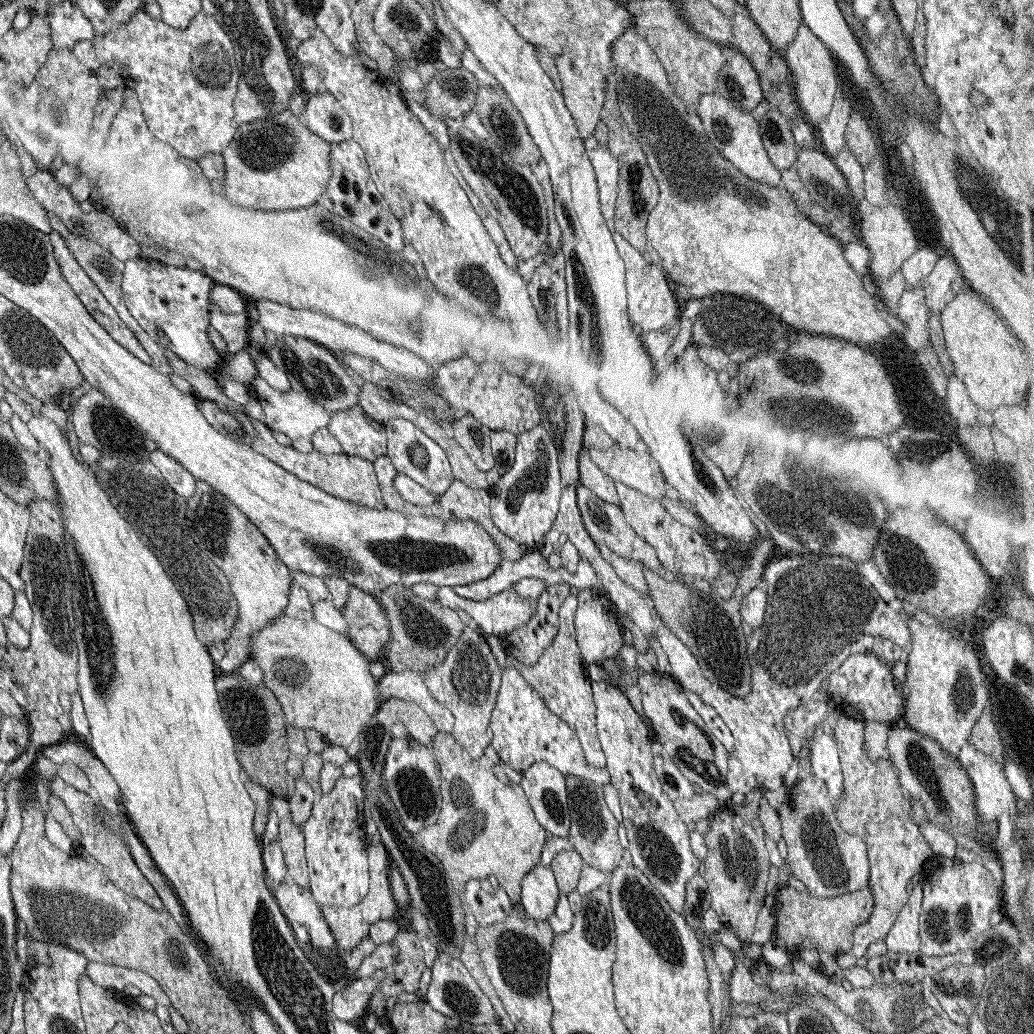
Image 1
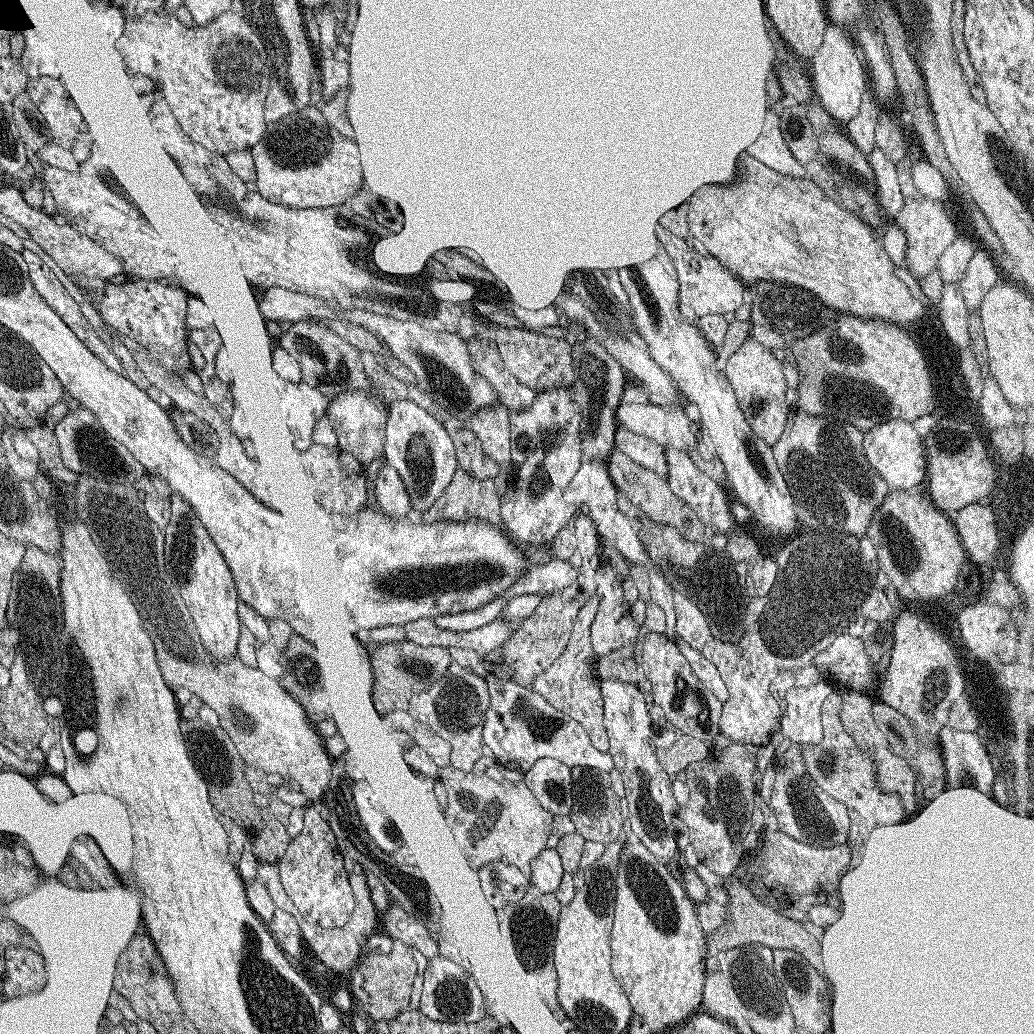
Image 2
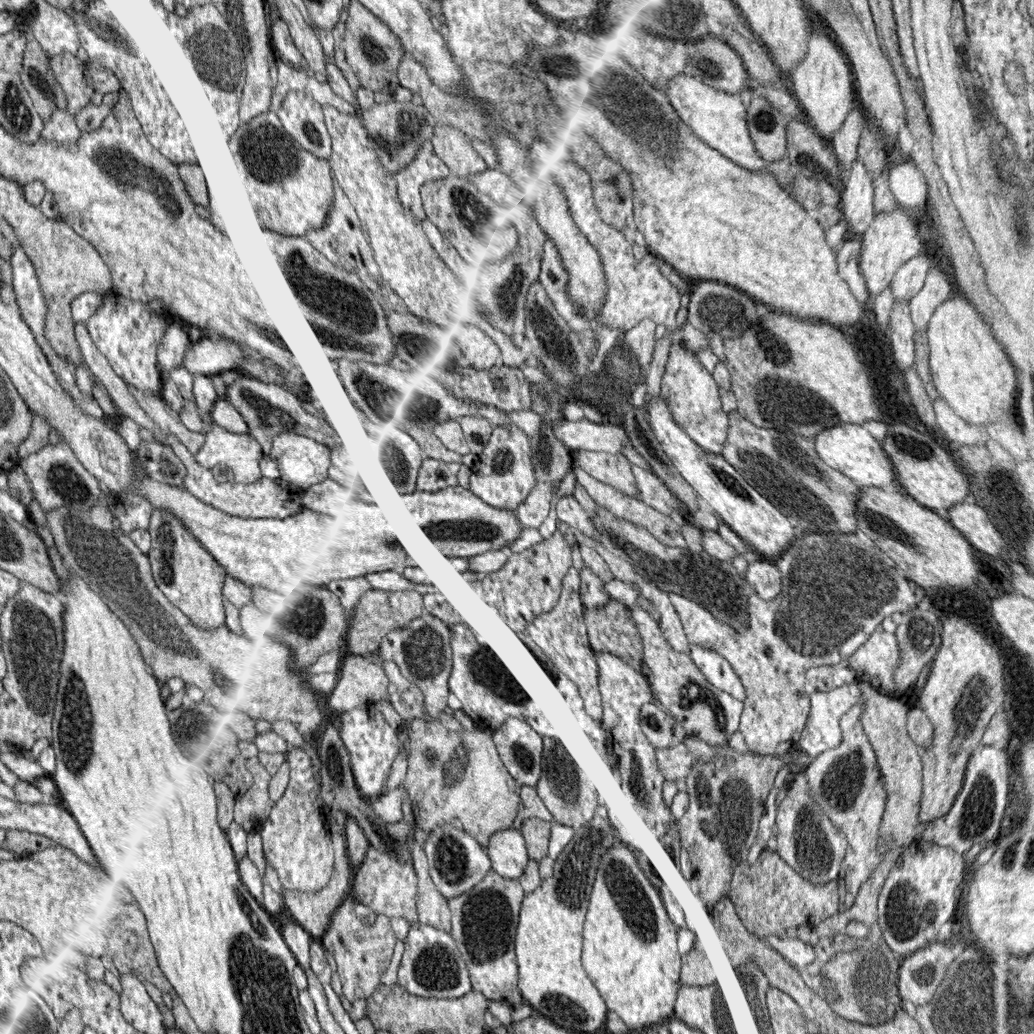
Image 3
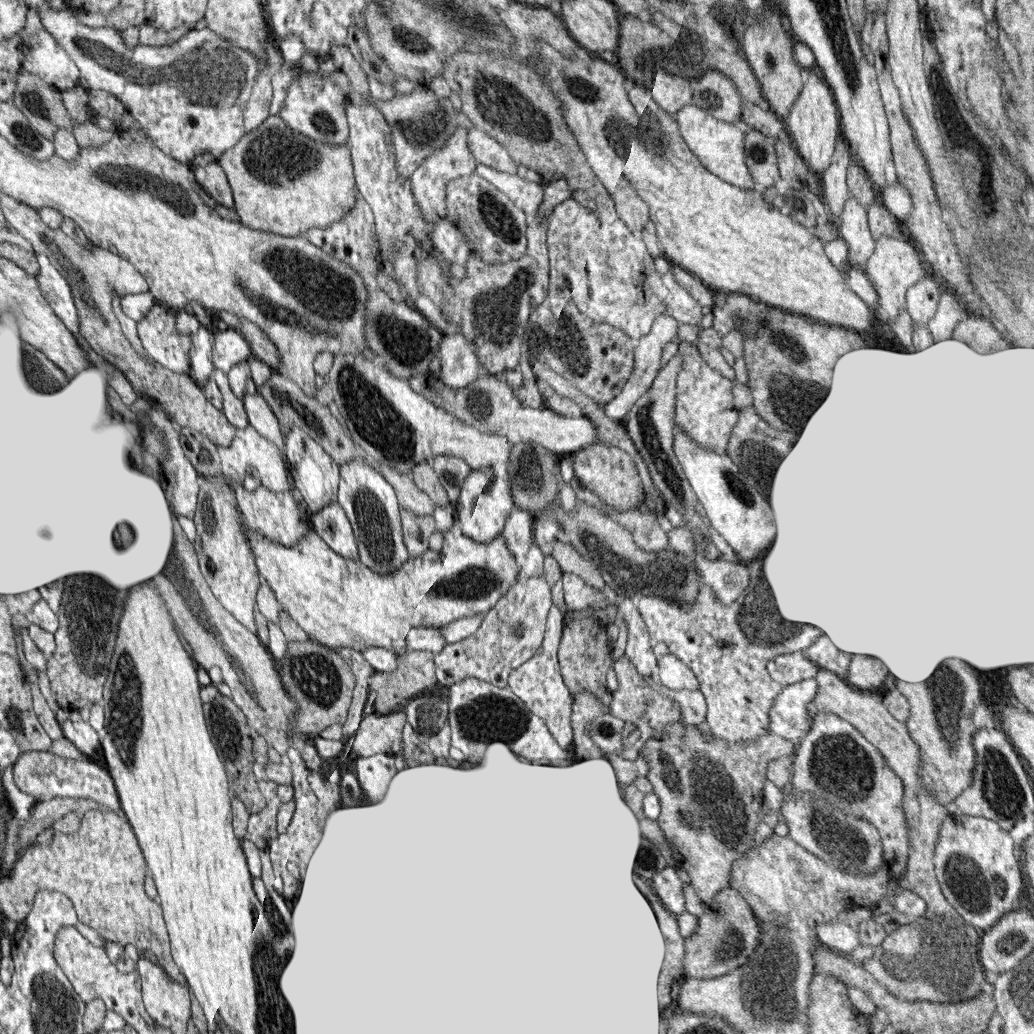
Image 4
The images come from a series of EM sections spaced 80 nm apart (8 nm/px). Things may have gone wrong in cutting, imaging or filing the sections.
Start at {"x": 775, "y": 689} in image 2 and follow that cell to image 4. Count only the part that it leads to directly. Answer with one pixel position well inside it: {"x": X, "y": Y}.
{"x": 789, "y": 668}

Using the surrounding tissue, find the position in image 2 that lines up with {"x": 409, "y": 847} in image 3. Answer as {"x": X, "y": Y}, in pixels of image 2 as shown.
{"x": 423, "y": 885}

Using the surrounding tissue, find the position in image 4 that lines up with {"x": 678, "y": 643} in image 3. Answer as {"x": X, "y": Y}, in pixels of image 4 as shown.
{"x": 641, "y": 652}

